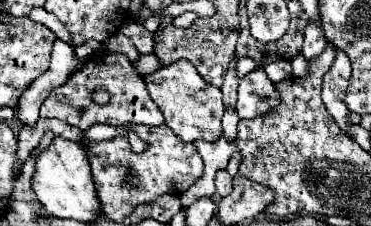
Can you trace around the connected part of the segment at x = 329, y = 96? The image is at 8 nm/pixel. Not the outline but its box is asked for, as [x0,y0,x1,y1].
[323,51,351,137]

